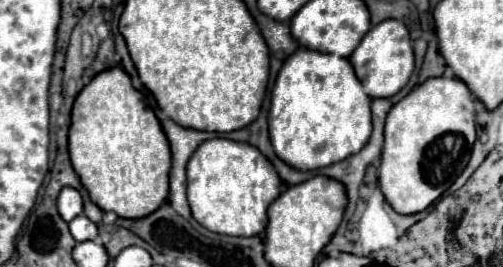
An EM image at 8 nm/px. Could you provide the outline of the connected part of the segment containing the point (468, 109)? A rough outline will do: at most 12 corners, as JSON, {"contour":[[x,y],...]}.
{"contour":[[430,77],[384,127],[394,211],[432,205],[464,171],[474,97]]}

